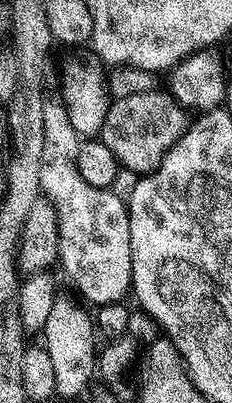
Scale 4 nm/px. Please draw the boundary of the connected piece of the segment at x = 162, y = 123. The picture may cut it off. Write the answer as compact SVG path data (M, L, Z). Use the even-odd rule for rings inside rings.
M148 91L147 94L130 95L128 98L113 98L100 139L116 155L119 166L131 169L139 175L152 172L164 159L168 150L186 133L187 110L178 104L169 92Z

